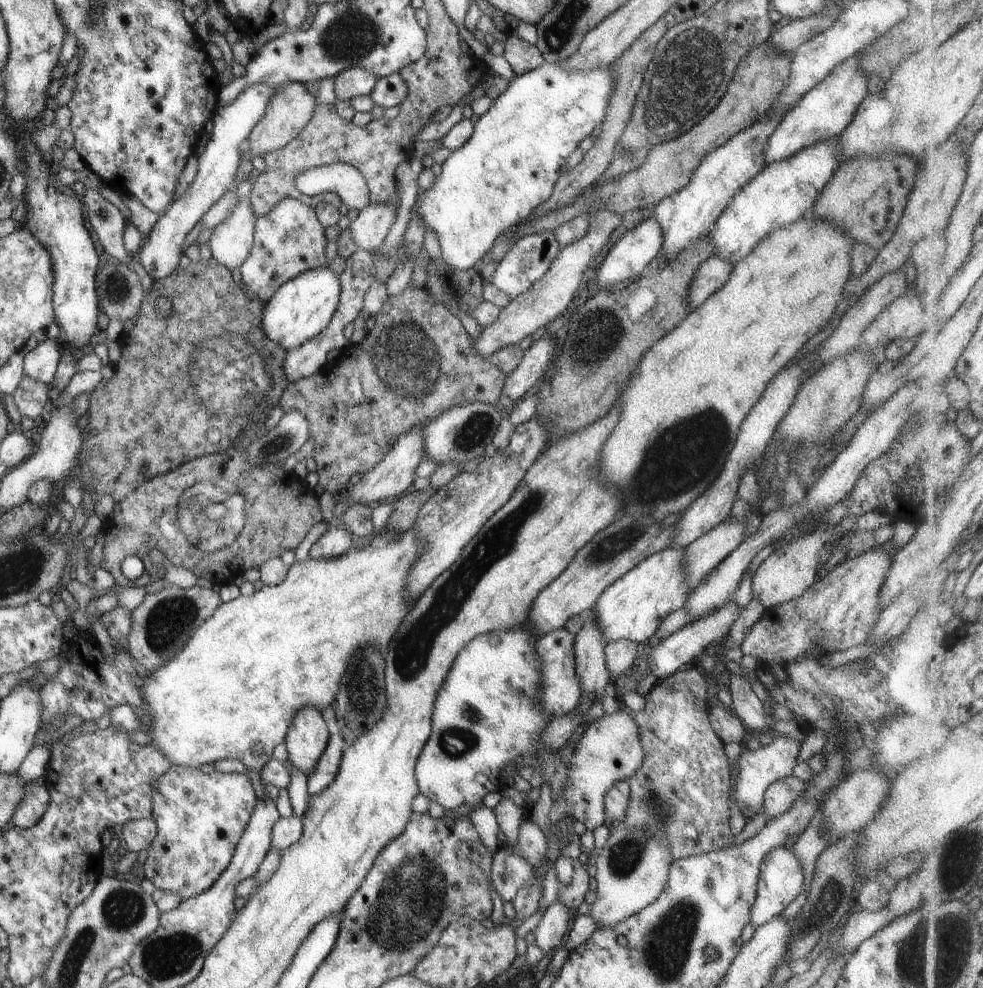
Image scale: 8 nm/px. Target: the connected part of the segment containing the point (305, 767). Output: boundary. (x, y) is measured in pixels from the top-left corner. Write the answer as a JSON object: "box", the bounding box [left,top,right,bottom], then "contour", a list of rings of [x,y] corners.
{"box":[285,707,330,776],"contour":[[[314,707],[300,709],[285,738],[292,766],[308,776],[322,756],[330,735],[321,711]]]}

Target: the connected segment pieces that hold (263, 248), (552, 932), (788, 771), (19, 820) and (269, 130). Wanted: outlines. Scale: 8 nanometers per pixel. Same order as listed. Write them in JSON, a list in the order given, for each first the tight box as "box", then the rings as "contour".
[{"box":[239,198,328,303],"contour":[[[283,198],[255,222],[253,247],[239,266],[242,283],[266,303],[285,282],[303,272],[328,265],[325,228],[320,224],[315,207],[295,198]]]},{"box":[534,899,571,955],"contour":[[[560,899],[545,910],[534,933],[534,944],[541,948],[544,955],[564,943],[568,935],[568,920],[571,920],[570,909]]]},{"box":[734,734,801,820],"contour":[[[779,734],[775,736],[771,744],[761,747],[758,750],[751,751],[745,747],[743,748],[738,761],[740,771],[734,796],[746,820],[748,820],[746,817],[747,814],[760,812],[760,807],[763,806],[764,793],[770,784],[781,777],[787,777],[793,774],[794,765],[798,762],[796,757],[798,756],[801,744],[801,742],[794,738]]]},{"box":[12,783,49,828],"contour":[[[28,783],[25,786],[25,798],[13,814],[12,822],[18,828],[34,826],[44,816],[49,805],[49,790],[45,785]]]},{"box":[247,81,316,158],"contour":[[[300,81],[281,85],[279,91],[269,100],[264,116],[247,136],[253,158],[262,157],[270,151],[286,146],[306,126],[315,112],[316,105],[315,95],[310,93]]]}]

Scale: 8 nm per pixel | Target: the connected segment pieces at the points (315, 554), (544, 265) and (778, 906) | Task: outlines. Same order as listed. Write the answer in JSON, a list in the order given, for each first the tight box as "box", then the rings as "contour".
[{"box":[308,524,353,558],"contour":[[[340,524],[330,527],[312,544],[308,558],[332,558],[344,554],[353,546],[353,534],[341,529]]]},{"box":[492,231,564,298],"contour":[[[555,231],[532,233],[520,237],[512,248],[505,254],[505,259],[496,267],[493,274],[492,284],[512,298],[526,292],[536,281],[539,281],[556,255],[564,248],[558,242]]]},{"box":[751,844,804,928],"contour":[[[790,844],[778,845],[766,854],[761,862],[758,892],[751,908],[751,922],[755,928],[775,916],[782,915],[783,910],[800,894],[804,882],[804,872]]]}]

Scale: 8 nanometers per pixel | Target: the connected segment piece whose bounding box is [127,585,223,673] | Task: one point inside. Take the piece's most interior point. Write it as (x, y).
(162, 623)

